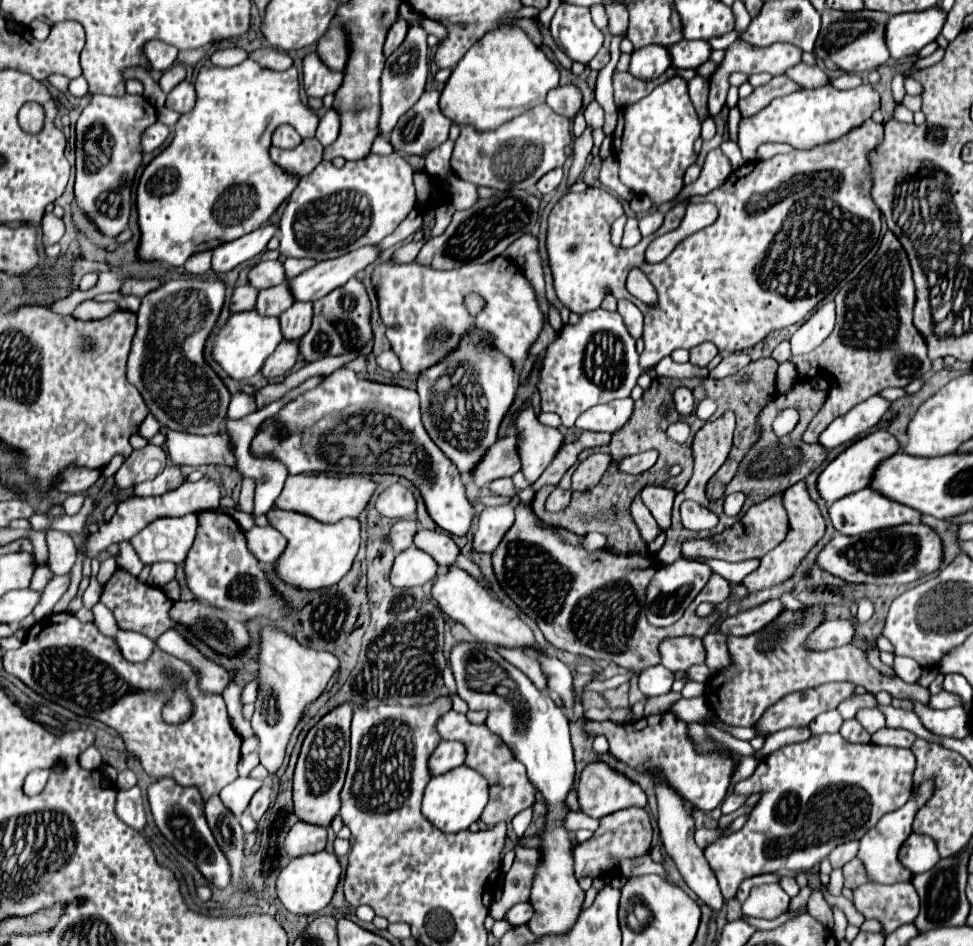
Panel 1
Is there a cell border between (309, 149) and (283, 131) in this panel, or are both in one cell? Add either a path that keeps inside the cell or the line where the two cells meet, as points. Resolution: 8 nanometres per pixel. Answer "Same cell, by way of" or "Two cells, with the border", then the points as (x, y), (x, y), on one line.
Two cells, with the border (271, 146), (275, 146), (276, 148), (281, 148), (284, 150), (293, 150), (294, 148), (297, 148), (303, 142), (303, 140)

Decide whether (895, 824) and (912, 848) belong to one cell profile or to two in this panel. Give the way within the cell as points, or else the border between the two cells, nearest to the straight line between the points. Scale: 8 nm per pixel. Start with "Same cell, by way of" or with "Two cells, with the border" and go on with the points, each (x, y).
Two cells, with the border (913, 831), (906, 838), (898, 852), (900, 864), (907, 868), (913, 876)

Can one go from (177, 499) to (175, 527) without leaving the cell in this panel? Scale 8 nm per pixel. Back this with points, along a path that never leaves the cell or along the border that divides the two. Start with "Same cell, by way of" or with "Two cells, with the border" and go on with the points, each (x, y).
Two cells, with the border (129, 541), (134, 536), (137, 536), (138, 532), (146, 528), (148, 524), (158, 520), (158, 518), (187, 516), (189, 513), (198, 514)

